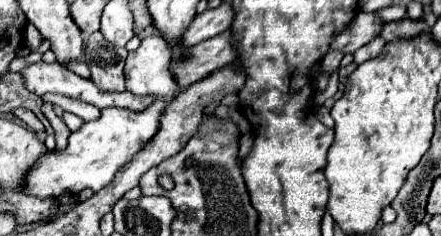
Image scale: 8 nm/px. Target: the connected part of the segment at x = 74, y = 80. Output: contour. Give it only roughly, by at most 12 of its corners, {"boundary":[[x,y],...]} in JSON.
{"boundary":[[61,63],[23,69],[25,87],[43,97],[59,93],[99,109],[143,109],[131,93],[103,93]]}

